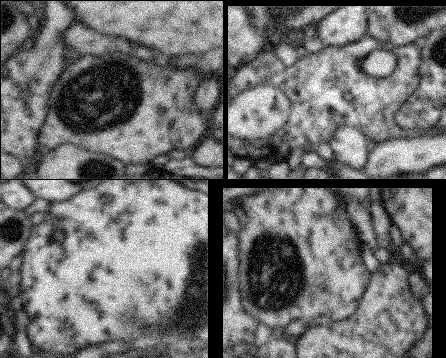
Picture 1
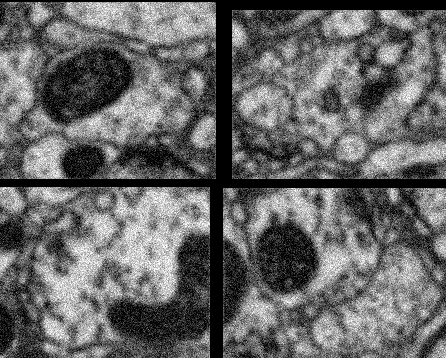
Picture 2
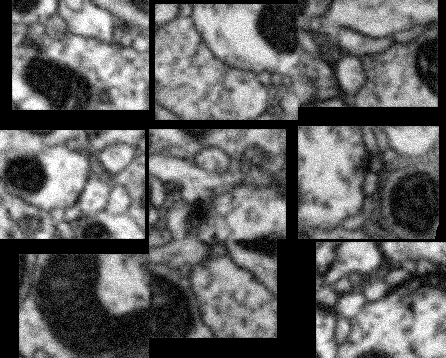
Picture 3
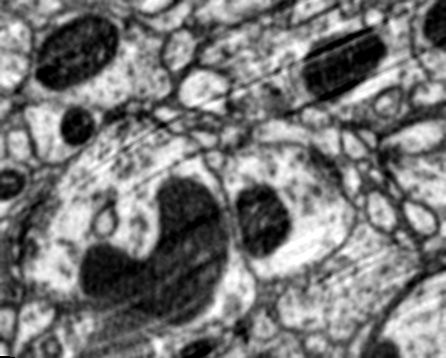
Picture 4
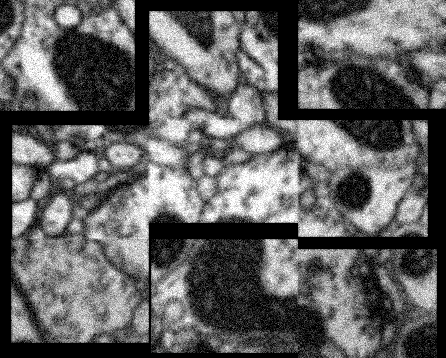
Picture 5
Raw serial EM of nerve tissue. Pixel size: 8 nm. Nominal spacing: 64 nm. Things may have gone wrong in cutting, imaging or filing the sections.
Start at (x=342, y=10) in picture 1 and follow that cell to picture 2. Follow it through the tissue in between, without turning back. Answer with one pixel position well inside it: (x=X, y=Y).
(x=355, y=16)

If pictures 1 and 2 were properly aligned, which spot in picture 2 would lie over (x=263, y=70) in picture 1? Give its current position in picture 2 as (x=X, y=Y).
(x=266, y=64)

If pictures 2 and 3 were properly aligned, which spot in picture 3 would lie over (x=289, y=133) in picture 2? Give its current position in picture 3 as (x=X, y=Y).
(x=269, y=140)

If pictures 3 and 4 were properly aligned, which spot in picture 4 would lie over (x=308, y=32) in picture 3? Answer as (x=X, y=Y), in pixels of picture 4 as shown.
(x=227, y=7)

